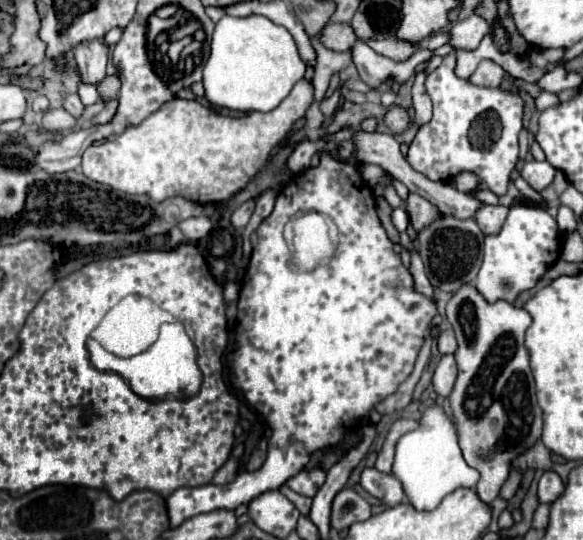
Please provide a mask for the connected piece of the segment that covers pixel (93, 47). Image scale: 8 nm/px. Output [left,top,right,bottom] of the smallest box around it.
[72,39,110,83]

